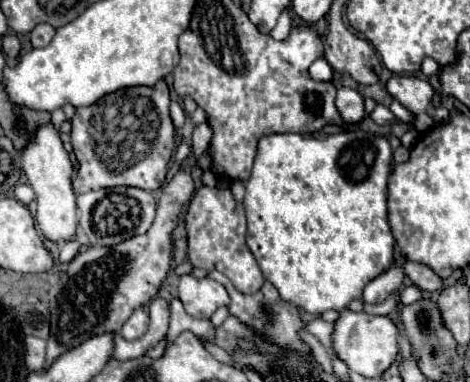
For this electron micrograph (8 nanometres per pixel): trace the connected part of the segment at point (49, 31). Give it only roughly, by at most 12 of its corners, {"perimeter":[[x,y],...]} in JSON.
{"perimeter":[[37,24],[31,32],[33,48],[47,46],[55,36],[51,24]]}

